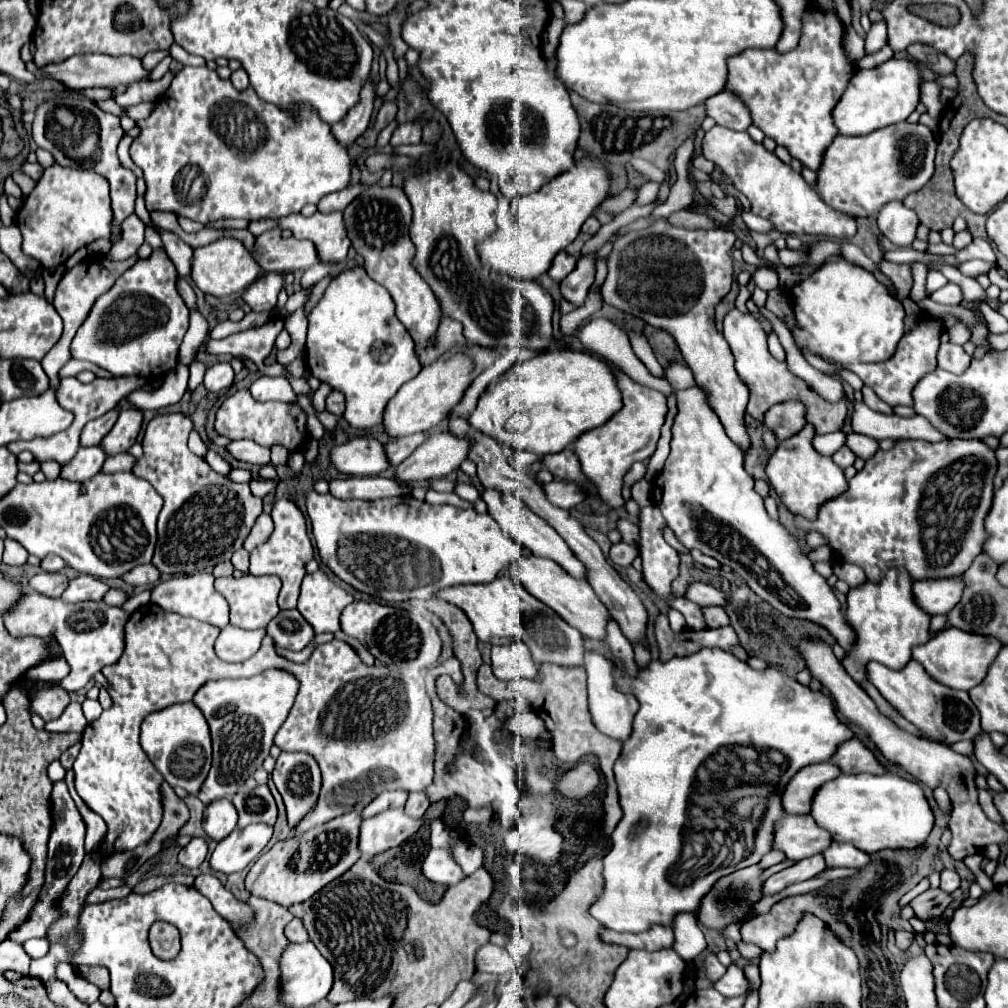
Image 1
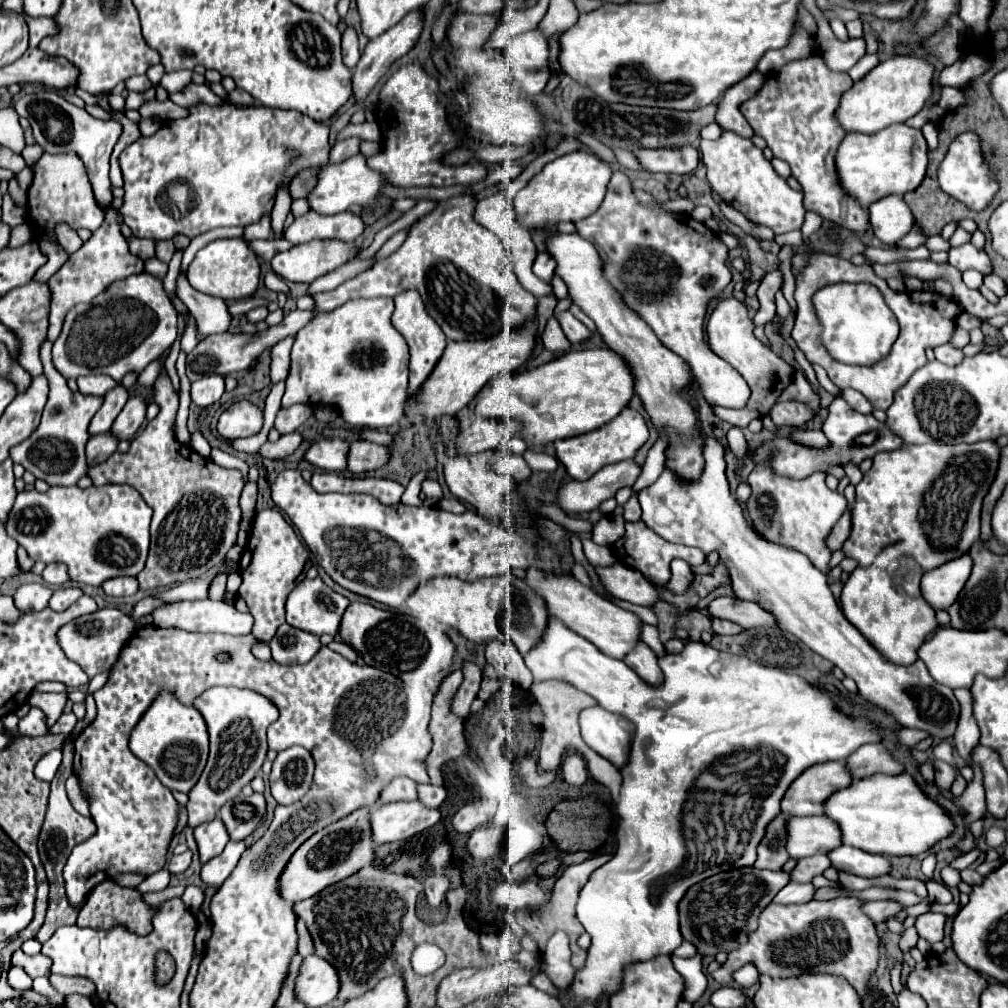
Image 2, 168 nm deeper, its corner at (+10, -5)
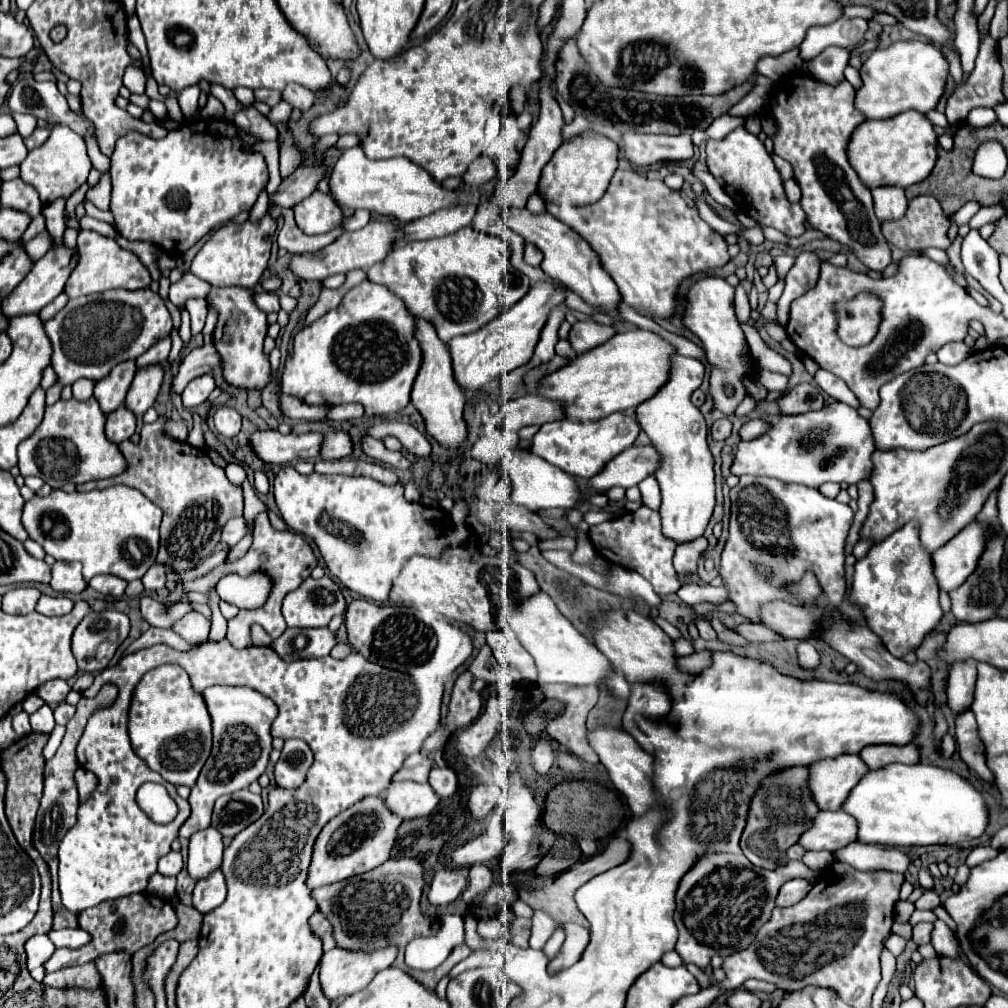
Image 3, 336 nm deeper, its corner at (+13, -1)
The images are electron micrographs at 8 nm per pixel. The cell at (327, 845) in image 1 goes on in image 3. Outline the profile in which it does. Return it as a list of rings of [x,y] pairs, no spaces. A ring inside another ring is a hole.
[[[366,796],[342,814],[338,814],[338,818],[332,818],[318,836],[318,842],[314,844],[310,888],[334,884],[382,866],[390,858],[400,824],[402,818],[388,810],[384,796]]]

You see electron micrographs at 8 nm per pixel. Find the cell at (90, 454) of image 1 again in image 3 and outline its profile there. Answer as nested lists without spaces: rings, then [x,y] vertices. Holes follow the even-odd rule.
[[[120,406],[118,410],[108,414],[108,422],[106,422],[106,436],[112,442],[124,442],[128,438],[132,438],[132,434],[136,432],[136,416],[132,410],[128,410],[126,406]]]

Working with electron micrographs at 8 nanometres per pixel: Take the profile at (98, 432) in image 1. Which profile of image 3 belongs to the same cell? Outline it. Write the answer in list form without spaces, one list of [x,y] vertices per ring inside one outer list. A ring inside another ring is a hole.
[[[126,360],[114,366],[114,370],[110,370],[106,378],[94,384],[94,398],[100,402],[104,414],[110,414],[124,404],[134,374],[136,374],[136,360]]]

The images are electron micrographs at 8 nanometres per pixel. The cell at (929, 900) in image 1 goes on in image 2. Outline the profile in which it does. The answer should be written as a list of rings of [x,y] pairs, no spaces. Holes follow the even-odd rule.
[[[925,912],[915,918],[917,934],[925,938],[929,944],[943,940],[943,924],[945,924],[945,914],[939,912]]]

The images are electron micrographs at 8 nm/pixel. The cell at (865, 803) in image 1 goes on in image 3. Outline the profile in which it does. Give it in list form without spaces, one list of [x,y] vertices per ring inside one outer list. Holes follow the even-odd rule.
[[[894,764],[886,770],[870,770],[842,810],[858,820],[858,842],[887,847],[956,844],[980,838],[988,826],[988,806],[982,794],[954,770],[934,764]]]

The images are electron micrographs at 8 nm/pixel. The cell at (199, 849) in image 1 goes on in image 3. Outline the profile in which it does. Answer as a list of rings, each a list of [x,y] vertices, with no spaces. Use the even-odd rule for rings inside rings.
[[[170,852],[158,862],[158,872],[162,876],[178,876],[180,870],[182,870],[182,856],[180,856],[180,852]]]

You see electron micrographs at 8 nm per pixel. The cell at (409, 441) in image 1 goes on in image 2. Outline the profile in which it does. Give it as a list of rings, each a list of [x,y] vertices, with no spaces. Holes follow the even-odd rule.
[[[355,440],[351,442],[349,450],[349,466],[347,470],[351,474],[363,474],[371,470],[379,470],[391,460],[391,448],[373,444],[367,440]]]

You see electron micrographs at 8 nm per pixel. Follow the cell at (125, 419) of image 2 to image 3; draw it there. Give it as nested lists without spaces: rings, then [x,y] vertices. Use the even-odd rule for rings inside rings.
[[[160,364],[140,368],[128,390],[126,406],[130,406],[130,410],[134,410],[136,416],[142,416],[156,402],[162,380],[164,380],[164,368]]]

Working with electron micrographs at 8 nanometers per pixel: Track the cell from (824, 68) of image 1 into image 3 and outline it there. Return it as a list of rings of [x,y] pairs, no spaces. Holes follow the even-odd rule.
[[[810,76],[796,78],[796,84],[782,84],[772,116],[778,126],[774,138],[774,154],[788,160],[794,168],[794,178],[802,190],[802,210],[812,228],[820,230],[830,240],[850,248],[854,256],[870,270],[884,272],[892,262],[890,246],[880,230],[880,220],[874,214],[870,188],[858,178],[848,160],[848,144],[854,128],[866,116],[854,106],[856,90],[844,80],[838,86],[826,86]]]

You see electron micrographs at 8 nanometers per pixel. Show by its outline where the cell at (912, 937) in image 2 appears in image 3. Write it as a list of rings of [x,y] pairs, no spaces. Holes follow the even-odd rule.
[[[921,922],[912,928],[912,940],[917,944],[929,943],[931,940],[931,932],[934,930],[934,924],[929,922]]]

